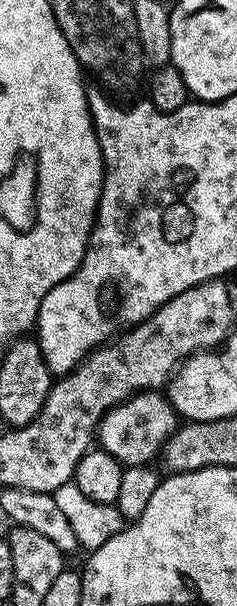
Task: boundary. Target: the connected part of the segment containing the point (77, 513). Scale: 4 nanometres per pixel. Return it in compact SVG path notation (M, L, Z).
M152 466L125 467L115 504L103 504L94 502L94 498L86 498L86 494L82 494L82 490L78 490L74 482L64 484L54 493L62 514L66 514L70 526L74 526L74 534L78 538L81 549L101 548L106 542L110 542L110 538L114 538L114 534L125 528L126 521L138 519L142 510L146 510L150 497L153 496L154 490L158 490L162 479L161 473L156 473L154 469L155 467Z

